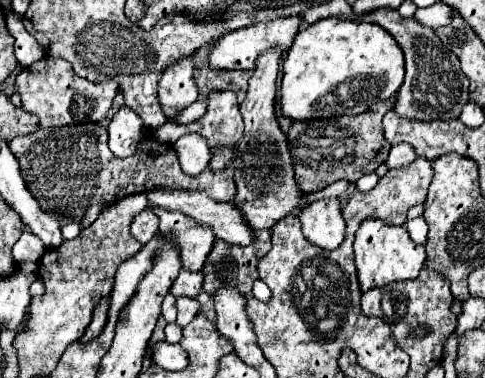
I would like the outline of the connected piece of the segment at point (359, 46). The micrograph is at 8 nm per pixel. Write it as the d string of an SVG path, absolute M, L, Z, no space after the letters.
M326 17L300 31L284 57L282 115L294 121L360 115L372 103L392 97L402 79L404 55L392 35L374 23Z

